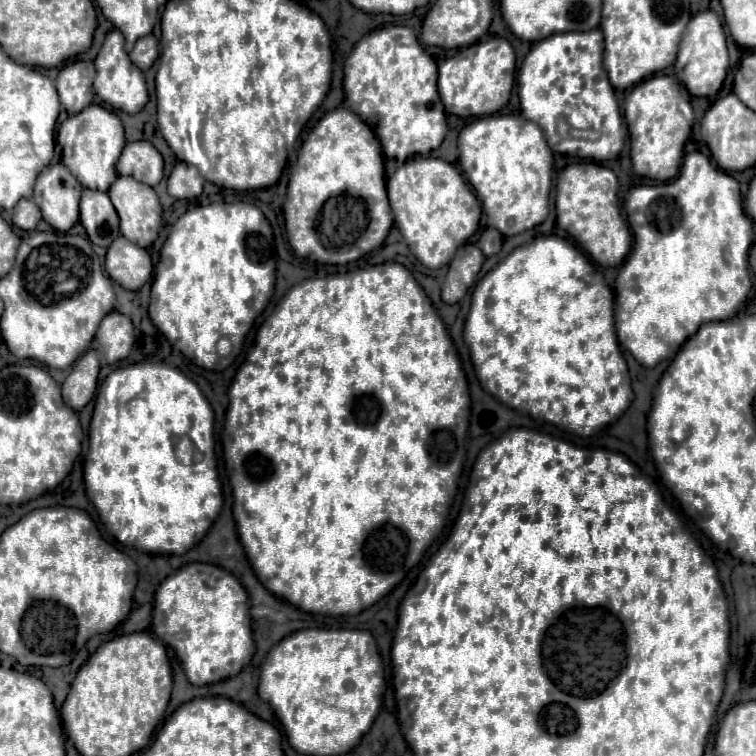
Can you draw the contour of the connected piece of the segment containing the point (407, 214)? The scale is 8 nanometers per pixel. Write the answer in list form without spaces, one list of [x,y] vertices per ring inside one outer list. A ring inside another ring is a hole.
[[[417,155],[409,158],[388,179],[388,199],[396,227],[412,255],[430,269],[450,263],[456,249],[476,233],[482,205],[454,165],[440,158]]]

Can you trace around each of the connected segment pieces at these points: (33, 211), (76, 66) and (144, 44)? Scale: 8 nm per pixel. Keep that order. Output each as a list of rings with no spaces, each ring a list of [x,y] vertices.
[[[20,199],[18,205],[14,207],[12,223],[14,223],[18,229],[32,231],[32,229],[36,229],[36,225],[38,225],[40,219],[42,219],[42,215],[40,215],[40,211],[38,211],[38,205],[36,205],[32,199]]]
[[[76,61],[66,65],[56,77],[56,89],[60,95],[60,103],[66,107],[70,115],[86,109],[92,99],[92,81],[94,81],[94,63],[92,61]]]
[[[146,35],[138,39],[138,43],[130,53],[130,59],[134,59],[134,65],[142,67],[142,71],[148,71],[154,65],[156,57],[158,57],[158,41],[154,35]]]

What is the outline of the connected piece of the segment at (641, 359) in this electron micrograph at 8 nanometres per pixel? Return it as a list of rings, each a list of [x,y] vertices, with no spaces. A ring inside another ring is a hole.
[[[699,151],[685,155],[680,175],[672,183],[633,186],[624,209],[631,232],[634,233],[634,249],[614,283],[618,343],[628,349],[640,365],[656,367],[660,361],[666,361],[690,335],[694,335],[702,323],[730,319],[738,307],[747,301],[752,287],[748,275],[748,251],[754,243],[752,219],[744,215],[738,181],[729,173],[714,167],[711,160]],[[700,167],[702,177],[682,177],[690,175],[692,171],[698,173]],[[667,196],[678,201],[680,209],[684,209],[684,217],[682,213],[678,215],[678,229],[662,233],[654,223],[650,223],[646,211],[655,199]]]

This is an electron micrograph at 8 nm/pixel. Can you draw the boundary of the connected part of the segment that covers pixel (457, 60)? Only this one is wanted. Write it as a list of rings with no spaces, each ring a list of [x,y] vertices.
[[[490,37],[460,49],[440,67],[438,89],[448,113],[458,117],[480,117],[500,111],[512,95],[516,77],[516,55],[512,45],[502,37]]]

